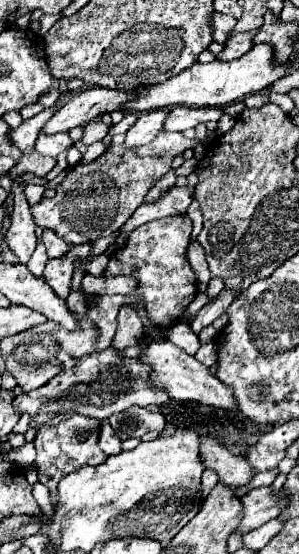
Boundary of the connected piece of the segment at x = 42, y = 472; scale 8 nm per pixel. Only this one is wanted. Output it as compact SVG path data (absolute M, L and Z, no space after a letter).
M71 415L69 419L61 421L55 427L41 427L37 431L37 437L35 437L37 477L49 489L51 497L53 497L53 491L57 491L57 483L65 475L77 471L83 465L101 465L101 463L105 463L107 455L97 445L99 431L101 431L101 421L93 419L93 417L85 417L85 415Z

